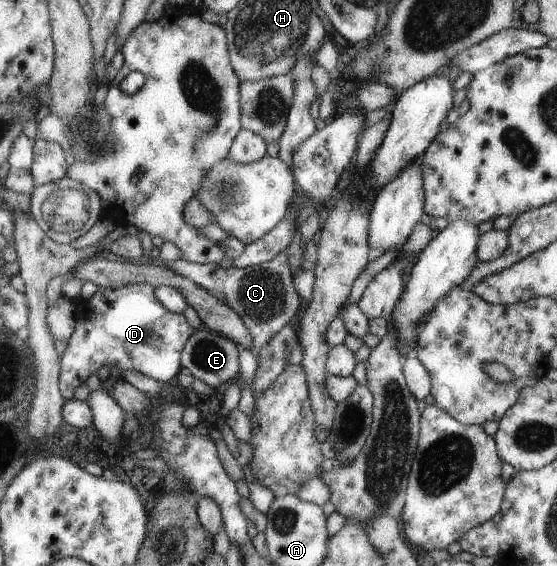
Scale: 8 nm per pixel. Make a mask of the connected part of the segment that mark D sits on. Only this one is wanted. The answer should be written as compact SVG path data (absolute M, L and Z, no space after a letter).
M131 284L127 286L121 286L117 289L109 289L104 287L96 287L96 289L89 295L89 297L79 297L75 302L75 327L73 328L73 333L68 337L66 341L66 347L64 349L63 355L60 358L60 372L58 375L58 388L61 392L61 395L65 400L73 398L73 389L77 387L80 383L83 383L89 373L102 374L107 371L109 367L115 365L120 371L121 370L135 370L140 374L146 375L155 381L161 383L161 385L165 385L165 381L169 381L177 371L179 371L179 353L181 353L181 349L183 349L183 343L189 342L190 335L193 335L196 331L195 328L192 328L183 314L181 312L175 313L169 311L166 307L163 307L162 303L159 303L158 299L155 299L154 296L154 287L152 285L147 284Z

